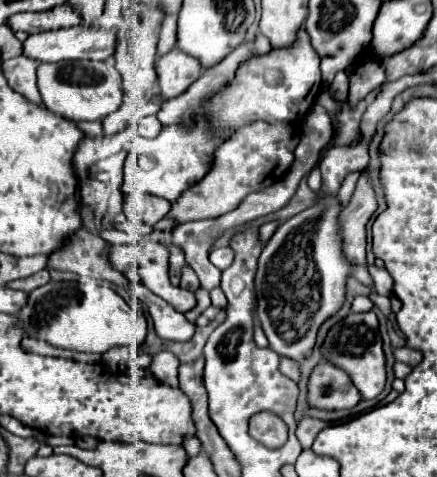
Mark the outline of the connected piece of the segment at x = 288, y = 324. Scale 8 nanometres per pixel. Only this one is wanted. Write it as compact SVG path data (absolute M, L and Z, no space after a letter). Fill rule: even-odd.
M334 196L318 200L312 208L284 222L264 246L256 270L256 314L270 340L270 348L296 362L306 358L316 342L318 326L340 310L344 302L350 264L342 254L338 236L340 206Z

